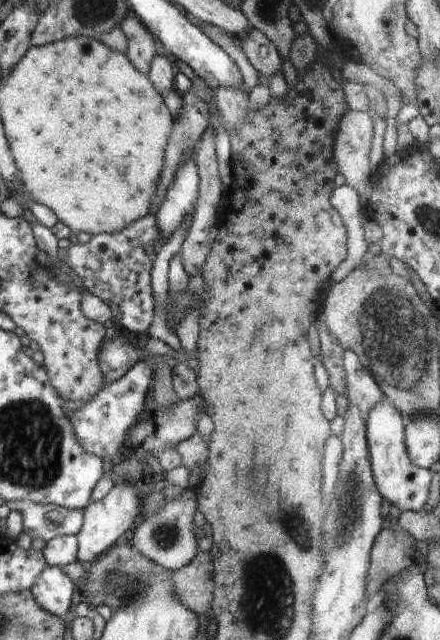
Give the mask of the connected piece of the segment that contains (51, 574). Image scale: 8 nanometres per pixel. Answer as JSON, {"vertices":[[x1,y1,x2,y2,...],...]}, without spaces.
{"vertices":[[47,565,35,579,30,591,47,612,65,618,65,613,71,607,75,587,61,567]]}

